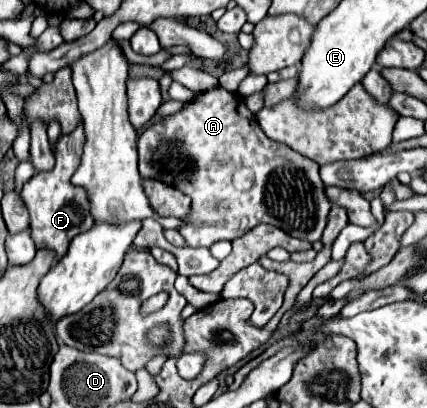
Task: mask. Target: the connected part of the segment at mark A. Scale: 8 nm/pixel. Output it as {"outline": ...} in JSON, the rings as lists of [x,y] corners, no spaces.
{"outline":[[[222,87],[198,95],[184,111],[150,125],[138,139],[138,155],[142,177],[164,179],[192,197],[192,213],[186,217],[186,225],[178,229],[188,247],[210,247],[220,239],[232,241],[260,223],[280,227],[292,237],[308,237],[308,241],[314,243],[326,227],[330,201],[324,195],[318,165],[312,159],[298,155],[288,145],[268,139],[248,111],[244,99]]]}

